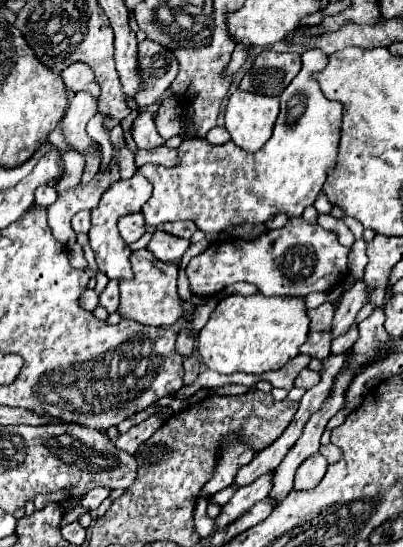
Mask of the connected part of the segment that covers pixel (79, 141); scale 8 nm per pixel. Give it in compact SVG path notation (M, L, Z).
M76 93L62 119L62 135L66 145L80 153L84 159L100 153L98 143L90 139L86 133L86 123L96 113L98 113L96 99L92 99L90 93Z

